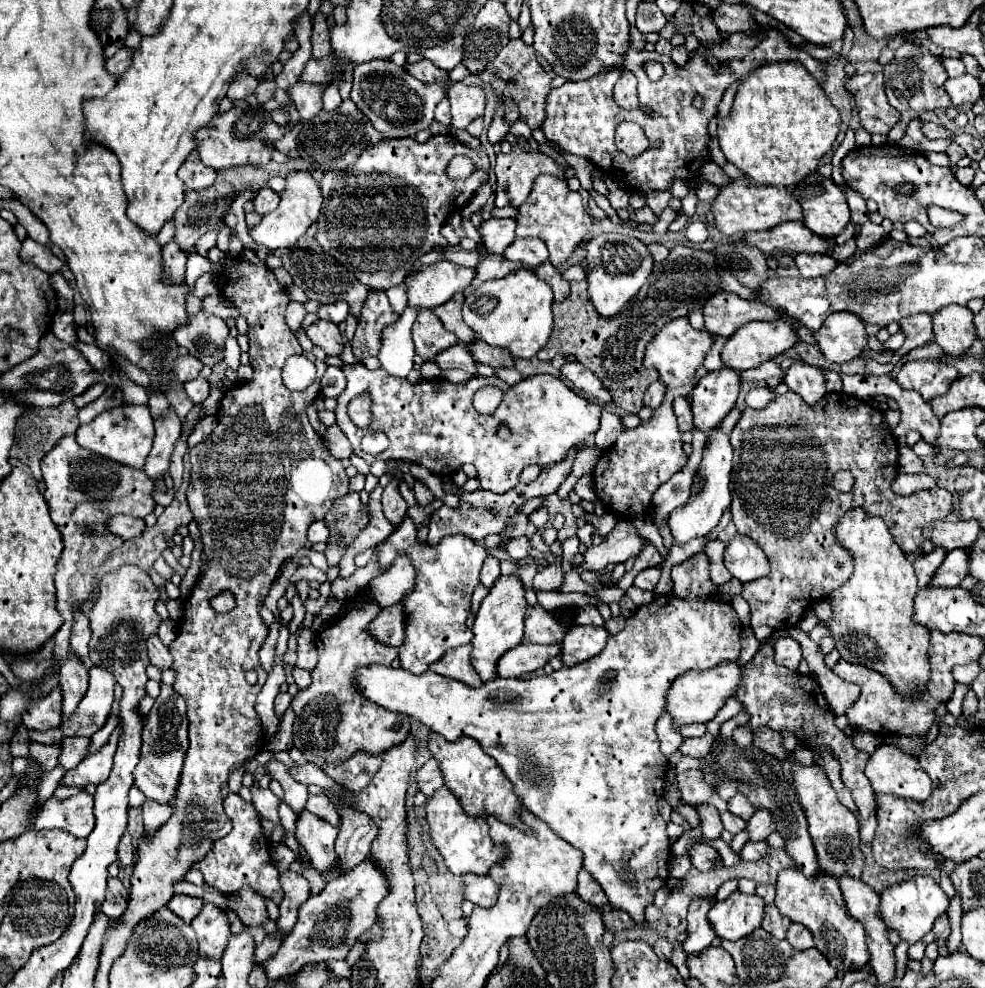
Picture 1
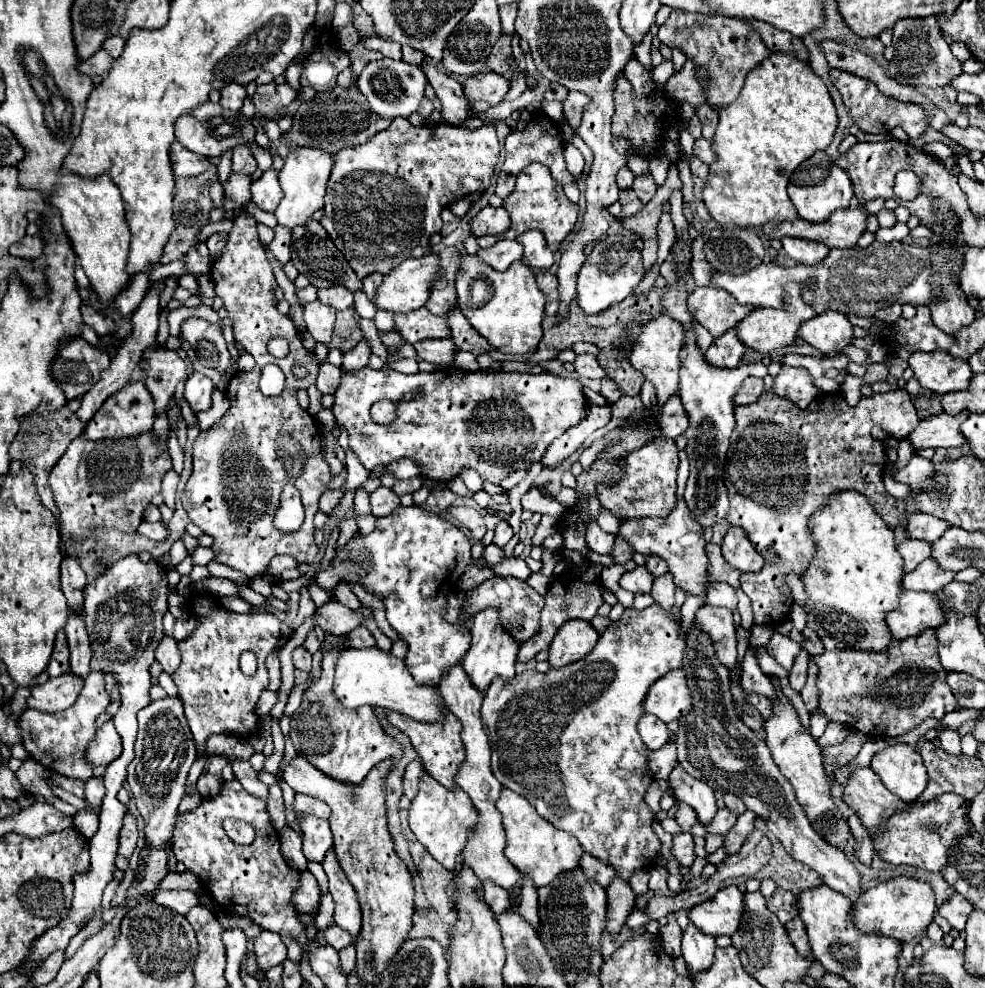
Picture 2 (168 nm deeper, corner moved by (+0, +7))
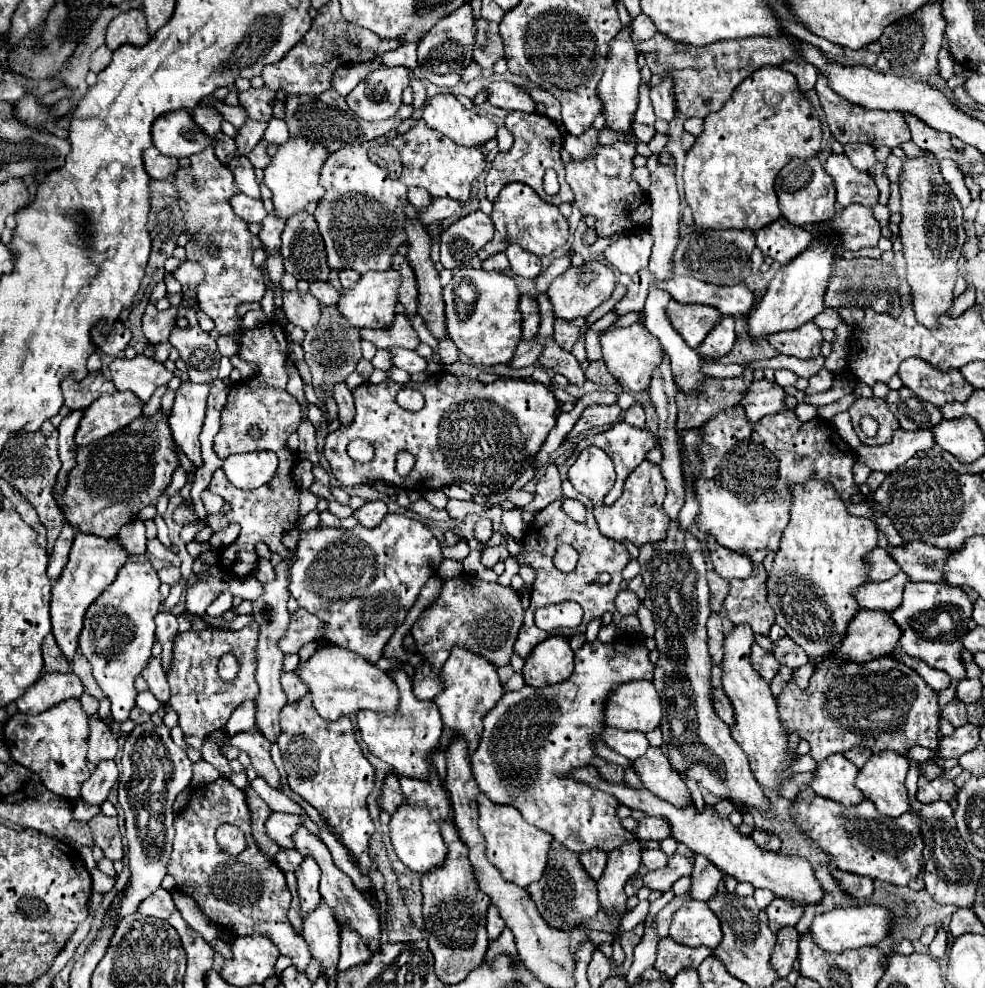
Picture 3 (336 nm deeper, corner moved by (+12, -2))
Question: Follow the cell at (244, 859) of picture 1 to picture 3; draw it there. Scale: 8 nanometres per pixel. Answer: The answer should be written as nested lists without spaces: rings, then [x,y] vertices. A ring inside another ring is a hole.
[[[219,777],[211,785],[195,787],[187,807],[175,817],[175,839],[173,853],[167,865],[167,873],[177,881],[177,889],[199,905],[199,909],[219,927],[231,935],[261,933],[269,937],[281,951],[281,955],[293,957],[293,965],[299,971],[311,961],[305,939],[297,935],[287,919],[291,905],[291,891],[285,883],[281,869],[269,861],[253,841],[251,815],[245,801],[245,793],[237,789],[229,779]],[[221,823],[237,825],[247,839],[247,847],[239,855],[223,851],[215,839],[215,831]]]

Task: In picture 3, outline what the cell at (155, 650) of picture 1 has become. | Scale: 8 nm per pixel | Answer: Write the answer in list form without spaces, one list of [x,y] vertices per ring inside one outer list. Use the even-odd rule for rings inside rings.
[[[153,657],[141,675],[149,683],[149,691],[165,705],[169,701],[169,683],[167,683],[167,675],[161,667],[161,659]]]

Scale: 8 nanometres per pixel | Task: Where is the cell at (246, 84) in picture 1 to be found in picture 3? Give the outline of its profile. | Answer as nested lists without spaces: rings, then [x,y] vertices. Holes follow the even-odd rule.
[[[193,107],[191,117],[199,125],[199,129],[209,137],[213,137],[217,131],[221,131],[223,117],[213,107]]]

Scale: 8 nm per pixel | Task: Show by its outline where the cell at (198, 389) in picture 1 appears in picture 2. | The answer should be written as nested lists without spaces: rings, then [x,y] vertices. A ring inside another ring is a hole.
[[[193,372],[185,382],[185,400],[191,404],[195,412],[207,410],[211,406],[211,392],[213,382],[199,372]]]

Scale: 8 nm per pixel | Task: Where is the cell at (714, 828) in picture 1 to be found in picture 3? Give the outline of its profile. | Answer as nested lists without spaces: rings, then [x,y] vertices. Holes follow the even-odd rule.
[[[649,747],[645,755],[633,761],[633,769],[637,771],[643,787],[651,793],[665,797],[675,805],[687,805],[691,801],[691,791],[677,775],[677,771],[669,765],[659,747]]]

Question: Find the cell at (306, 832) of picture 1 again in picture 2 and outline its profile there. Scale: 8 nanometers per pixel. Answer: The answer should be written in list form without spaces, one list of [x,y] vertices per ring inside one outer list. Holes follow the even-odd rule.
[[[333,848],[325,854],[321,864],[329,878],[329,892],[335,902],[335,916],[333,916],[335,924],[351,932],[355,938],[361,930],[361,908],[357,902],[357,894],[349,884],[349,878],[345,876],[345,872],[337,864],[337,854]]]

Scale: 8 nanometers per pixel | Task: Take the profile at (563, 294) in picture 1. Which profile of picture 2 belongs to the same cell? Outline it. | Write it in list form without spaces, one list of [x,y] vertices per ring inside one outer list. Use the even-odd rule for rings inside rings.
[[[549,270],[545,272],[537,272],[537,284],[541,286],[541,292],[545,292],[547,296],[547,308],[545,312],[547,314],[557,314],[559,310],[559,282],[557,282],[557,276]]]

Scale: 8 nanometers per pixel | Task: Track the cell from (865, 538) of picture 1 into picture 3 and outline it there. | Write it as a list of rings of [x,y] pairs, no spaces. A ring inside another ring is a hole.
[[[809,481],[805,485],[791,485],[791,511],[789,523],[781,533],[779,551],[773,561],[773,569],[767,575],[767,591],[769,591],[769,605],[777,615],[777,625],[785,629],[785,633],[805,649],[811,657],[809,665],[819,663],[827,657],[837,641],[845,637],[845,627],[851,621],[853,613],[857,613],[857,601],[853,601],[851,591],[857,585],[865,583],[865,565],[861,565],[863,553],[877,547],[877,527],[871,519],[853,517],[847,513],[845,503],[833,489],[833,485],[825,481]]]

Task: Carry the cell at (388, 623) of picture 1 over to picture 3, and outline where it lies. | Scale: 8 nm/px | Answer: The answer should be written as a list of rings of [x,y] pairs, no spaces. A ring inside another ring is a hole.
[[[297,609],[291,613],[289,627],[285,635],[277,641],[277,647],[283,651],[283,655],[297,653],[303,643],[319,641],[321,639],[321,621],[313,617],[311,613],[305,613],[305,609]]]

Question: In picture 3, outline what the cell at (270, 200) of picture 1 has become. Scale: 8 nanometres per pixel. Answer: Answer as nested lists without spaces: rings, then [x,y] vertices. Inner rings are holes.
[[[237,193],[237,195],[231,197],[231,207],[247,223],[261,223],[267,217],[263,201],[247,197],[243,193]]]

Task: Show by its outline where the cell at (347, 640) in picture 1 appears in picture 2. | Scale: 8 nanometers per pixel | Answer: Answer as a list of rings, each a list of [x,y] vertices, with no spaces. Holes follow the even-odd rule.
[[[325,634],[323,650],[323,672],[321,678],[303,694],[301,706],[291,716],[291,740],[299,754],[303,754],[315,768],[333,776],[335,780],[359,784],[367,772],[385,758],[397,758],[403,754],[403,746],[391,738],[379,724],[371,706],[345,708],[333,694],[333,666],[339,654],[347,648],[347,636]]]

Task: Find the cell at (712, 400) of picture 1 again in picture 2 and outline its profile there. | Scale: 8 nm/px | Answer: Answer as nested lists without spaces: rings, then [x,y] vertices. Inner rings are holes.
[[[733,328],[725,332],[721,338],[715,338],[715,342],[709,346],[705,354],[705,360],[715,368],[737,368],[743,358],[743,352],[745,352],[745,346],[741,344],[741,340],[737,340],[735,328]]]

